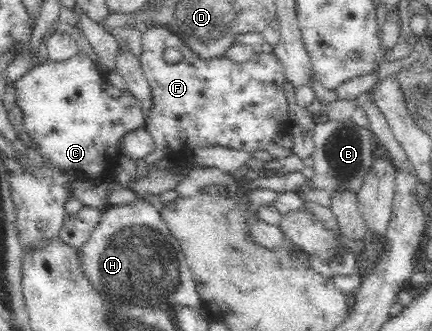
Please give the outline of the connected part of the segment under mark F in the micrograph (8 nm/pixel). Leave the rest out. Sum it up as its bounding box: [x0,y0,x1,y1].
[139,19,293,167]

